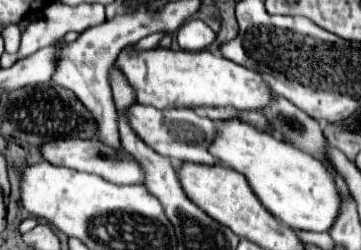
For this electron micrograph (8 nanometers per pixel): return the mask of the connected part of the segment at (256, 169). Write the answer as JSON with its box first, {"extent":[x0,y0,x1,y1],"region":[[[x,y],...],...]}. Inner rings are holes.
{"extent":[209,119,343,233],"region":[[[237,119],[217,123],[217,139],[209,151],[221,159],[223,165],[243,173],[263,207],[291,229],[329,233],[335,225],[341,213],[343,195],[333,173],[305,151]]]}

